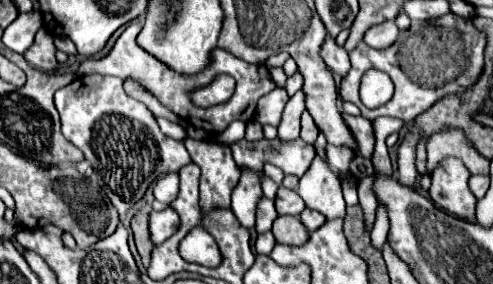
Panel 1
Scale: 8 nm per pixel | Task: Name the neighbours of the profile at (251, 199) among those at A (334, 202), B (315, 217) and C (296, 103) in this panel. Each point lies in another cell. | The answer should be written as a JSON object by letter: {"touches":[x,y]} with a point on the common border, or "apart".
{"A":{"touches":[309,166]},"B":"apart","C":{"touches":[287,139]}}

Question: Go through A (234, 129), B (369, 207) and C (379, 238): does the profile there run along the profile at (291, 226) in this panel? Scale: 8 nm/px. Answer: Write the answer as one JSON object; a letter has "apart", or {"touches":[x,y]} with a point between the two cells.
{"A":"apart","B":"apart","C":"apart"}

